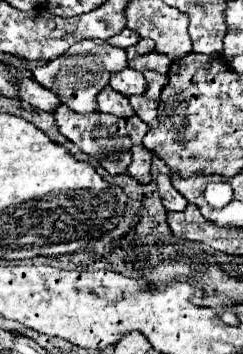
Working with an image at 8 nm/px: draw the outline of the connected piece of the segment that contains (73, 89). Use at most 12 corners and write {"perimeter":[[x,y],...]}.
{"perimeter":[[81,40],[33,78],[71,110],[97,110],[95,96],[125,50]]}

